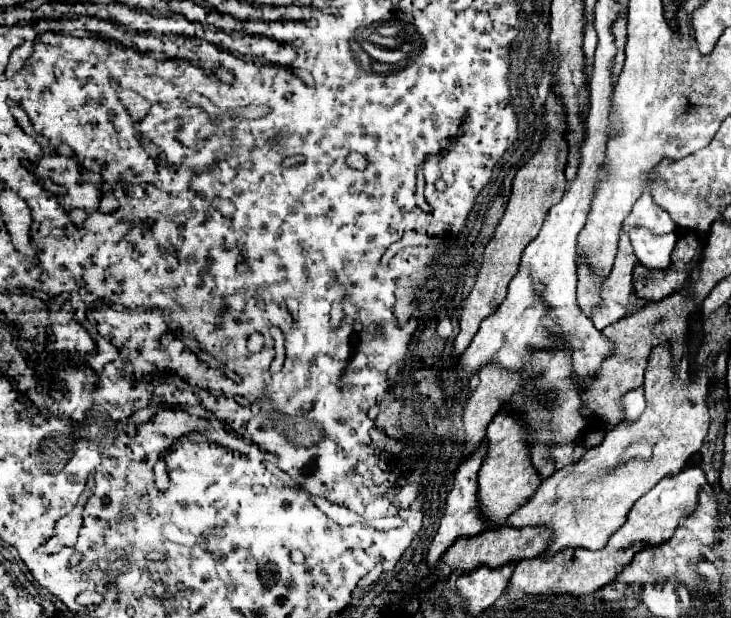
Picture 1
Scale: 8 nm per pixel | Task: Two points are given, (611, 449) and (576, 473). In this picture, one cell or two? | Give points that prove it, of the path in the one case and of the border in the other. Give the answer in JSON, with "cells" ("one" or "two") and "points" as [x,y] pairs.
{"cells":"one","points":[[592,461]]}

